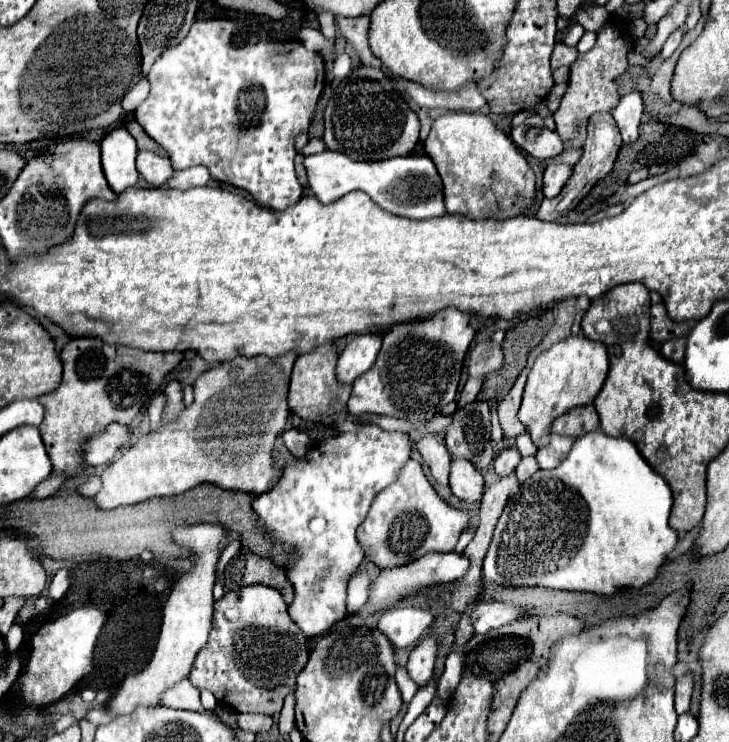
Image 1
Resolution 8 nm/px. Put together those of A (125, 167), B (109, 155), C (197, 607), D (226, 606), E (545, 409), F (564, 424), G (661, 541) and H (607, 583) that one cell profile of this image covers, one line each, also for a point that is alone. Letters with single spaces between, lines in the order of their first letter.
A B
C
D
E
F
G H

